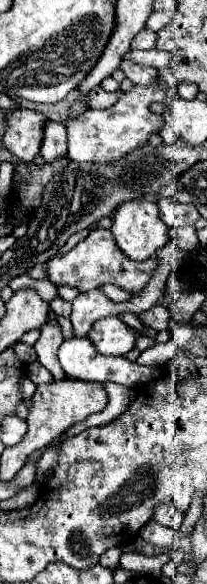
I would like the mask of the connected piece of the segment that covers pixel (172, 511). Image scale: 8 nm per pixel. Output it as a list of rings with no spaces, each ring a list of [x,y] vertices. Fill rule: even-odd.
[[[165,502],[165,504],[157,506],[157,510],[153,510],[153,520],[157,524],[163,524],[163,526],[177,532],[183,522],[183,512],[173,502]]]

